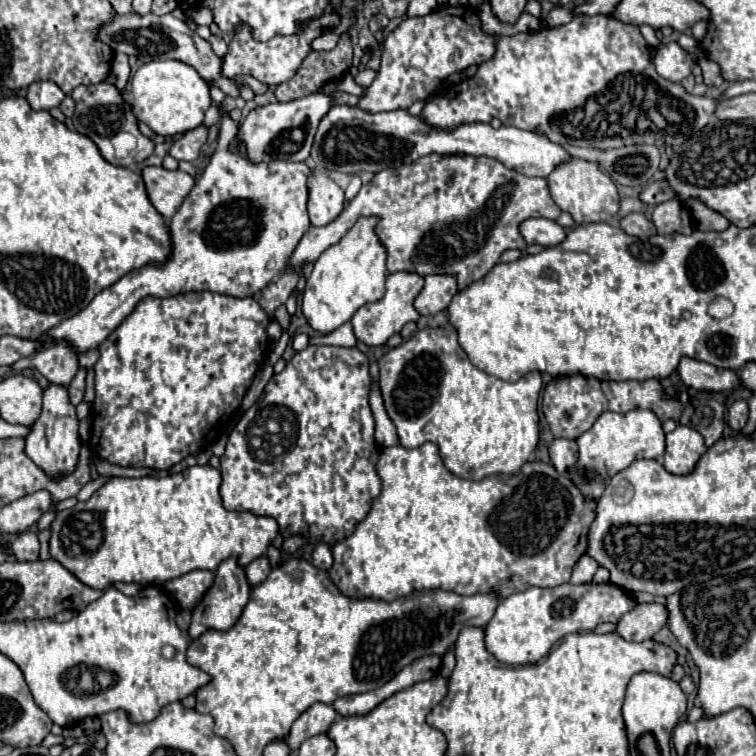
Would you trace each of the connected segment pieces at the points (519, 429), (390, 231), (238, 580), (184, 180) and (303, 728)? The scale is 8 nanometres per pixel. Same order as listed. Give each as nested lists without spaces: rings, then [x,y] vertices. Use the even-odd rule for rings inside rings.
[[[422,328],[418,330],[416,334],[412,334],[408,338],[408,342],[402,342],[400,346],[388,350],[380,360],[378,360],[378,366],[380,366],[380,390],[382,390],[382,398],[384,398],[384,406],[386,406],[386,412],[390,416],[390,420],[394,422],[396,430],[398,430],[398,438],[400,438],[400,444],[404,448],[418,448],[422,446],[424,442],[434,442],[438,444],[440,448],[440,456],[446,464],[446,468],[460,476],[460,478],[466,478],[466,480],[482,480],[486,476],[492,476],[492,474],[516,474],[524,462],[528,462],[530,454],[536,450],[536,444],[538,444],[538,396],[540,396],[540,390],[542,390],[542,378],[538,372],[528,372],[526,376],[522,376],[520,380],[516,382],[504,382],[504,380],[496,380],[492,378],[490,374],[478,370],[466,356],[466,352],[462,350],[462,346],[458,344],[458,334],[454,332],[454,328]]]
[[[430,154],[414,164],[382,170],[328,226],[310,226],[296,246],[290,264],[294,268],[314,262],[328,246],[336,244],[360,216],[380,216],[376,228],[388,248],[388,272],[408,270],[426,274],[454,274],[460,290],[480,280],[508,248],[524,248],[518,224],[526,218],[544,216],[558,220],[562,210],[554,204],[544,178],[524,176],[508,170],[488,156]],[[442,238],[442,246],[440,246]]]
[[[228,558],[224,560],[218,568],[216,568],[216,580],[214,586],[206,592],[206,596],[200,600],[200,604],[194,608],[192,612],[192,624],[190,624],[190,638],[198,638],[202,632],[206,630],[228,630],[234,626],[234,622],[238,620],[238,616],[242,614],[248,598],[250,598],[250,584],[244,572],[244,566],[238,564],[236,558]]]
[[[146,166],[142,168],[140,176],[144,178],[148,200],[166,218],[174,216],[194,186],[194,178],[190,174],[182,170],[166,170],[162,166]]]
[[[314,704],[310,706],[294,724],[292,724],[292,730],[290,734],[286,736],[286,742],[292,750],[298,750],[298,746],[306,740],[306,738],[312,738],[312,736],[318,736],[318,734],[324,734],[330,724],[336,720],[336,710],[330,706],[330,704]]]

